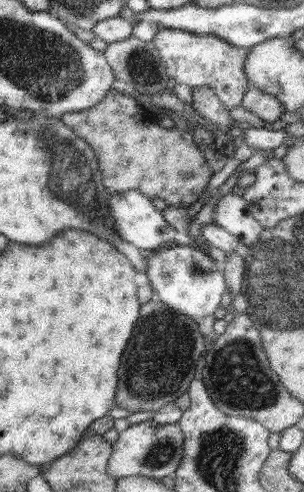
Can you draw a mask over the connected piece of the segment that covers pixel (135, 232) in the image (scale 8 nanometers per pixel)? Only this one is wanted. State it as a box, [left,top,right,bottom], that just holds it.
[107,190,175,251]

